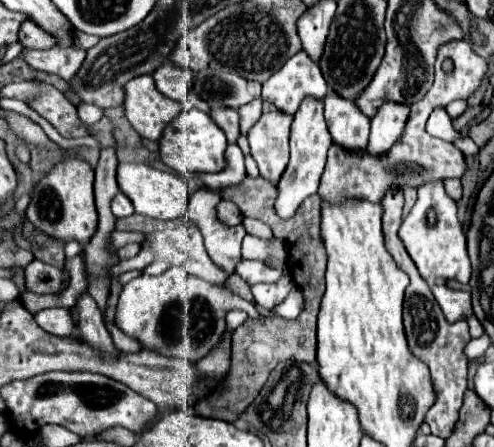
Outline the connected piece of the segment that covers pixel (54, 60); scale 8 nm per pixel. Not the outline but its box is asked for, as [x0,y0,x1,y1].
[22,44,84,104]

